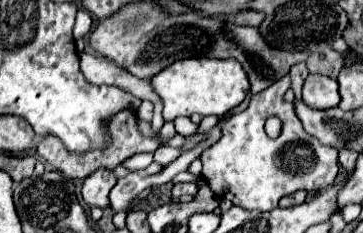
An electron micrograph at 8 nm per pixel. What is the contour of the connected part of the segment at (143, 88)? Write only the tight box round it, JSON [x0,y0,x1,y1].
[79,53,164,133]

